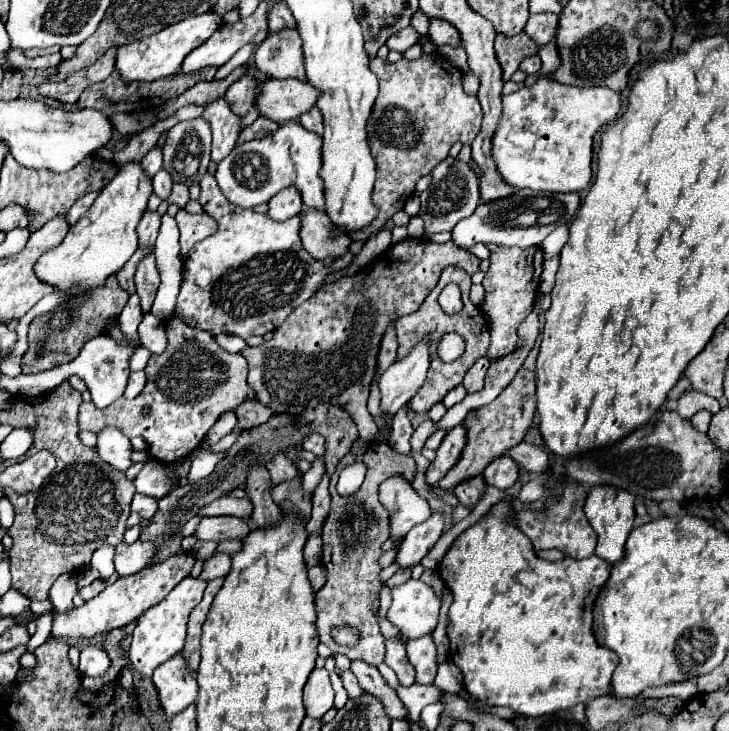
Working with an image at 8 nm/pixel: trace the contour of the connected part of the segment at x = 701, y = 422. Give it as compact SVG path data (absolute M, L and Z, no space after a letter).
M698 410L698 412L692 416L692 424L696 426L696 430L706 432L706 430L708 430L708 424L710 424L710 418L712 418L712 414L710 414L708 410Z

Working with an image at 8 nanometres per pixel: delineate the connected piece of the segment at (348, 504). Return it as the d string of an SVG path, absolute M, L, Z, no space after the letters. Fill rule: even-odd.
M372 442L372 448L366 450L362 462L366 464L366 480L354 496L340 496L336 492L338 472L330 480L332 494L332 512L328 514L322 528L322 564L326 566L328 578L326 584L314 594L316 598L316 628L320 642L326 644L333 655L345 654L350 660L364 660L367 664L378 666L385 657L384 636L378 628L376 616L372 612L372 594L380 592L382 582L378 580L378 558L380 546L388 540L388 512L378 500L378 484L394 474L402 474L408 480L414 478L416 462L412 456L402 456L392 450L390 444ZM350 508L362 508L364 512L350 512ZM334 628L354 628L360 632L358 644L340 646L332 638Z

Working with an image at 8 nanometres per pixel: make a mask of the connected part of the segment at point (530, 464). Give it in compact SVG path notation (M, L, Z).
M520 442L516 448L508 450L508 456L512 460L516 460L522 468L526 468L528 472L536 472L536 474L542 474L546 468L548 468L548 452L538 448L538 446L532 446L530 442Z

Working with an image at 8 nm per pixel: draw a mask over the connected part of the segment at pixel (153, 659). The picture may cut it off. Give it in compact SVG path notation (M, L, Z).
M188 576L162 602L158 602L152 608L148 608L138 618L136 628L134 628L134 636L132 636L132 646L130 646L130 660L132 660L132 666L140 674L152 676L152 672L160 664L164 664L166 660L170 660L172 656L176 656L184 648L190 610L202 600L202 594L204 594L206 584L208 582L200 582L200 578Z

